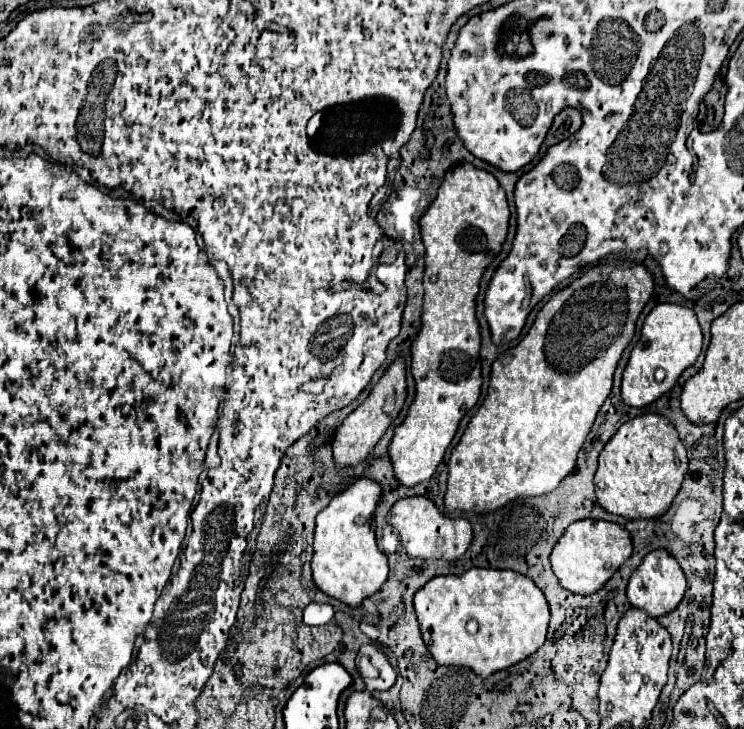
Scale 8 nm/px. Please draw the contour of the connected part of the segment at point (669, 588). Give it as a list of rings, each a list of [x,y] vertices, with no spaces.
[[[664,548],[652,550],[644,556],[642,564],[632,572],[632,576],[628,580],[628,588],[626,588],[626,596],[628,596],[630,604],[634,608],[646,610],[652,618],[660,618],[660,616],[672,612],[680,604],[684,592],[686,592],[684,572],[682,572],[680,564],[676,562],[676,558]]]

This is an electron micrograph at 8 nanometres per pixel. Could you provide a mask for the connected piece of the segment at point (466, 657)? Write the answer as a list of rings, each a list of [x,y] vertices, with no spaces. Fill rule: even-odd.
[[[472,568],[458,576],[434,576],[416,592],[414,610],[432,658],[446,666],[472,668],[478,676],[490,676],[534,654],[546,640],[550,620],[544,594],[512,570]],[[468,620],[478,622],[476,634],[466,630]]]

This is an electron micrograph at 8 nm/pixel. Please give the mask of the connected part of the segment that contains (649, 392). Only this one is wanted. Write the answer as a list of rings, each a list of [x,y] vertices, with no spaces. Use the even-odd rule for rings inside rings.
[[[656,304],[644,320],[642,338],[634,346],[626,370],[622,374],[622,400],[628,406],[636,408],[658,400],[676,384],[680,374],[696,362],[700,352],[702,352],[702,332],[694,310],[678,304]],[[656,368],[666,370],[666,378],[660,384],[654,380]]]

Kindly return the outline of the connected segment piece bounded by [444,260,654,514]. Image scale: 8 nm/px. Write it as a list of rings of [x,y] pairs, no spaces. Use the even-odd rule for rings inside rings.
[[[624,260],[618,264],[596,264],[592,270],[588,270],[586,274],[582,274],[580,278],[576,278],[574,282],[570,282],[564,290],[556,292],[546,304],[544,308],[538,312],[530,332],[524,336],[524,340],[514,346],[508,348],[506,352],[502,352],[496,362],[492,364],[492,376],[490,376],[490,386],[488,386],[488,394],[482,402],[482,406],[478,408],[478,412],[474,414],[474,418],[468,422],[460,442],[456,444],[456,448],[452,450],[452,458],[448,462],[448,492],[444,498],[444,506],[448,512],[460,510],[460,512],[494,512],[496,508],[502,508],[504,504],[508,504],[510,500],[518,498],[518,496],[540,496],[540,494],[548,494],[552,490],[558,488],[560,480],[564,476],[568,476],[572,472],[572,468],[576,466],[576,454],[582,448],[594,420],[596,414],[600,410],[600,406],[604,404],[604,400],[608,398],[610,390],[612,390],[612,378],[618,366],[618,360],[624,352],[624,348],[630,344],[630,340],[634,338],[634,330],[636,330],[636,320],[642,312],[642,308],[646,306],[646,302],[650,300],[654,292],[654,278],[652,274],[646,270],[644,264],[632,262],[632,260]]]

